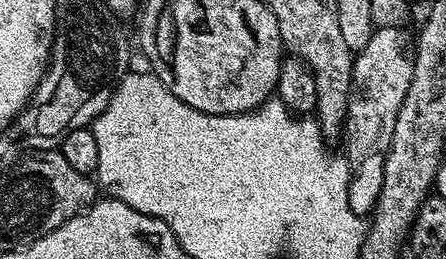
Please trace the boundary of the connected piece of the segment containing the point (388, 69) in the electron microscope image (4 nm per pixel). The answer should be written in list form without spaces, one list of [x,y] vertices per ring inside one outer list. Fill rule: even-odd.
[[[402,27],[377,28],[364,45],[362,51],[354,55],[354,73],[350,85],[350,103],[346,107],[346,122],[344,124],[344,140],[346,139],[346,152],[344,158],[350,169],[350,186],[348,187],[348,201],[355,215],[366,217],[373,212],[378,194],[382,192],[384,181],[384,161],[392,145],[392,133],[396,129],[396,113],[400,113],[400,105],[406,96],[406,86],[412,81],[414,65],[412,55],[408,48],[412,39]]]

